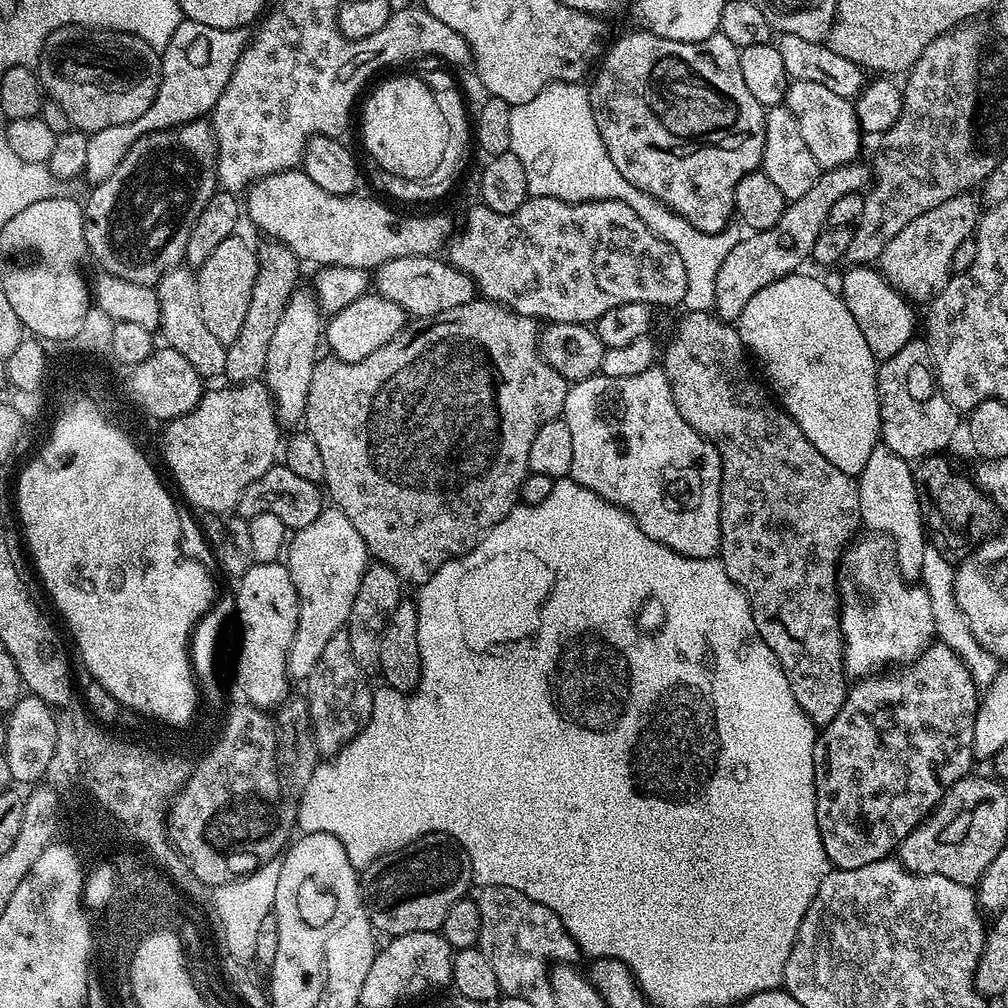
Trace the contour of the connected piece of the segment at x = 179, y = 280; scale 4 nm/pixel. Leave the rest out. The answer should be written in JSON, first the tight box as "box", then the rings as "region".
{"box":[156,266,227,378],"region":[[[177,266],[171,268],[156,285],[156,297],[160,307],[159,335],[164,335],[163,343],[169,348],[178,350],[190,366],[201,378],[208,376],[224,376],[226,366],[227,347],[206,330],[206,322],[200,317],[200,307],[196,305],[196,277],[187,267]]]}

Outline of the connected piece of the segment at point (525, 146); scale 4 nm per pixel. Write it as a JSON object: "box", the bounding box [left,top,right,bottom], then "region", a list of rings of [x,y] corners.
{"box":[510,80,741,312],"region":[[[554,80],[530,102],[512,105],[510,114],[510,151],[526,166],[526,186],[529,197],[549,196],[571,204],[587,200],[613,200],[626,202],[662,242],[670,242],[686,265],[686,298],[683,307],[689,312],[712,312],[714,308],[714,284],[718,269],[726,254],[734,250],[741,240],[741,233],[729,226],[720,232],[703,232],[698,226],[690,226],[686,218],[674,214],[661,200],[638,190],[634,182],[626,182],[606,154],[606,142],[598,134],[598,122],[594,122],[594,110],[590,110],[588,88],[580,82]]]}

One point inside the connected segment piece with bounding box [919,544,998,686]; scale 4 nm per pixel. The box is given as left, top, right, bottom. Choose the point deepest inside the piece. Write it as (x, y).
(937, 576)

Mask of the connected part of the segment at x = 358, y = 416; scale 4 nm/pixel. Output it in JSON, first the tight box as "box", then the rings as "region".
{"box":[303,298,569,586],"region":[[[477,298],[466,302],[466,306],[454,306],[454,310],[443,312],[431,322],[425,323],[421,332],[405,330],[399,332],[386,346],[374,350],[374,354],[366,354],[362,362],[342,362],[335,358],[317,359],[314,366],[314,378],[310,378],[310,394],[306,394],[306,410],[303,427],[318,444],[322,454],[325,476],[323,487],[327,495],[332,495],[331,503],[354,522],[354,530],[362,534],[362,542],[366,542],[369,557],[373,561],[390,566],[400,575],[405,585],[419,586],[427,582],[446,562],[457,560],[470,550],[480,545],[481,536],[486,535],[510,510],[516,507],[521,499],[520,487],[524,479],[530,476],[530,445],[534,442],[534,434],[546,426],[546,422],[557,419],[563,413],[569,381],[554,370],[542,358],[540,353],[541,325],[531,316],[523,316],[509,308],[502,307],[492,300]]]}

